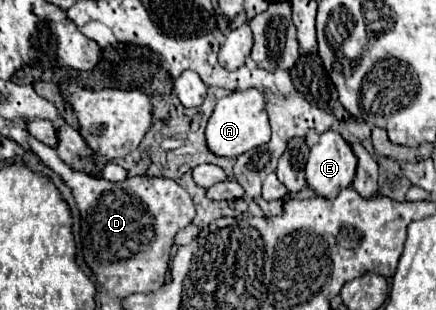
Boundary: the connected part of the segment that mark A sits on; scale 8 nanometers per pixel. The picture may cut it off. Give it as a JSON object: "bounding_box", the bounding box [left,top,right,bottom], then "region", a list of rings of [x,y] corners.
{"bounding_box":[205,89,271,157],"region":[[[257,89],[237,91],[217,101],[205,129],[207,149],[219,157],[239,157],[241,153],[265,145],[271,137],[271,127],[267,121],[267,113],[263,109],[263,95]]]}

